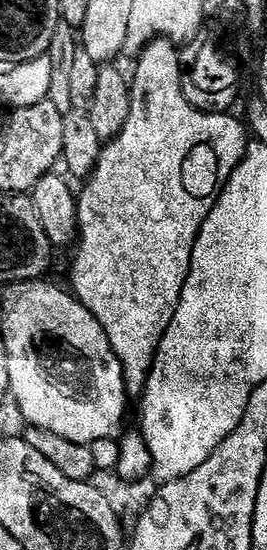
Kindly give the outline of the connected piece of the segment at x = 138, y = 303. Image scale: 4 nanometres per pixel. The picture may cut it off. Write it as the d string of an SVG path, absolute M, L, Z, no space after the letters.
M156 38L144 47L144 51L135 59L136 75L131 75L130 85L132 87L132 103L130 104L130 117L126 120L126 128L118 137L111 139L101 149L100 159L96 169L83 183L84 191L79 191L76 203L76 225L78 227L78 243L80 247L72 258L72 286L71 293L76 299L92 313L100 322L100 327L106 332L110 340L113 352L124 366L124 386L129 395L143 395L150 382L152 364L156 360L156 352L160 349L160 342L164 334L170 328L174 320L174 312L180 303L182 288L186 284L188 274L192 270L192 249L196 243L198 232L210 216L210 212L216 207L216 202L223 192L224 186L230 180L230 176L238 168L238 164L244 158L250 145L250 134L245 123L232 118L231 113L204 113L196 110L186 100L183 94L183 80L181 78L182 66L180 66L180 54L177 43L168 41L167 38Z

